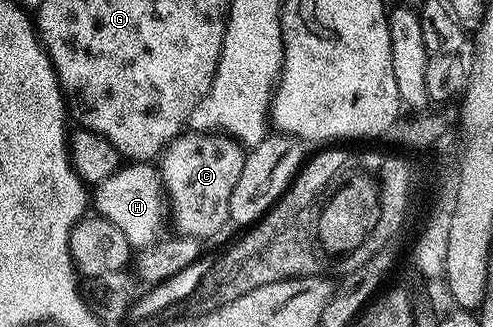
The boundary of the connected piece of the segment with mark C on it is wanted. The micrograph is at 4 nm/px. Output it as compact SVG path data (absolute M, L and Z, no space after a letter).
M187 132L173 138L160 155L160 179L168 214L174 217L174 226L184 238L207 240L222 225L230 222L232 188L244 169L247 151L242 142L226 132Z

